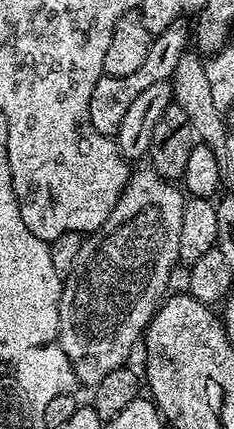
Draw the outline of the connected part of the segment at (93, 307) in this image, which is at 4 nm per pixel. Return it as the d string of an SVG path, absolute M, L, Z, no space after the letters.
M150 166L132 171L125 190L113 206L109 218L96 232L84 239L81 251L63 282L59 303L59 338L61 350L68 359L76 381L80 385L93 386L113 370L124 367L147 331L155 309L168 295L167 283L171 271L180 263L181 214L185 203L184 193L178 183L157 174Z

